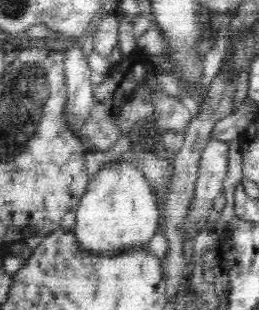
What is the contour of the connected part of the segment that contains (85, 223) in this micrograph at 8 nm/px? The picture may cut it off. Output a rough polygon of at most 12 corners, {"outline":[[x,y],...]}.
{"outline":[[103,165],[74,209],[88,254],[120,257],[160,232],[149,184]]}

